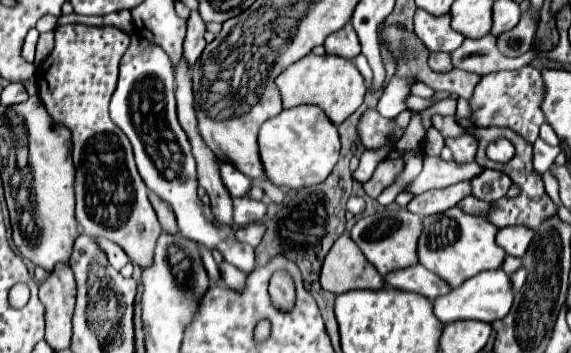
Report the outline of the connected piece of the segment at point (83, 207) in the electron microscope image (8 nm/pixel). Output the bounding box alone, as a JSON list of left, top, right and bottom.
[37,23,163,269]

